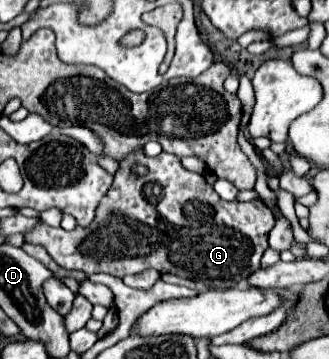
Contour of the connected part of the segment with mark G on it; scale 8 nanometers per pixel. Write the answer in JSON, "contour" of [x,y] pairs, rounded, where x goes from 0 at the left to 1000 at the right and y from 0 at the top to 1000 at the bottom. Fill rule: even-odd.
{"contour":[[[435,409],[398,421],[362,448],[362,471],[331,526],[325,560],[331,577],[295,582],[295,616],[283,616],[271,638],[228,632],[222,643],[198,643],[185,632],[149,632],[125,621],[100,638],[100,649],[76,655],[76,671],[137,688],[173,738],[198,749],[252,749],[264,766],[331,760],[368,777],[380,766],[410,766],[465,744],[483,760],[526,760],[544,772],[574,772],[587,783],[617,783],[623,794],[653,805],[678,805],[714,799],[787,749],[787,721],[818,688],[812,655],[836,627],[836,604],[799,571],[799,560],[678,560],[617,487],[568,476],[532,432],[489,426],[477,437],[447,437]],[[410,454],[441,460],[453,482],[441,493],[404,487],[398,460]]]}

